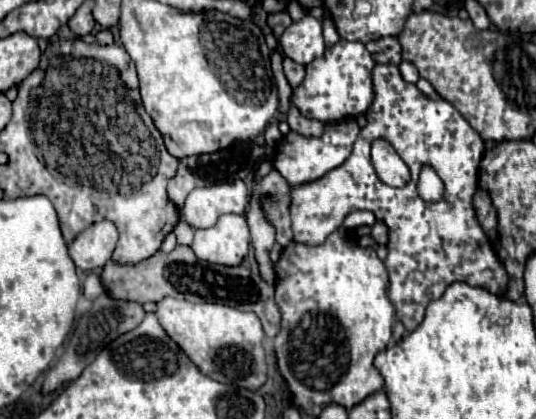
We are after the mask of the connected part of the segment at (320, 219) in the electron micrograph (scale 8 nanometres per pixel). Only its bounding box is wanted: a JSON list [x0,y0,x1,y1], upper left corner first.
[292,65,510,333]

